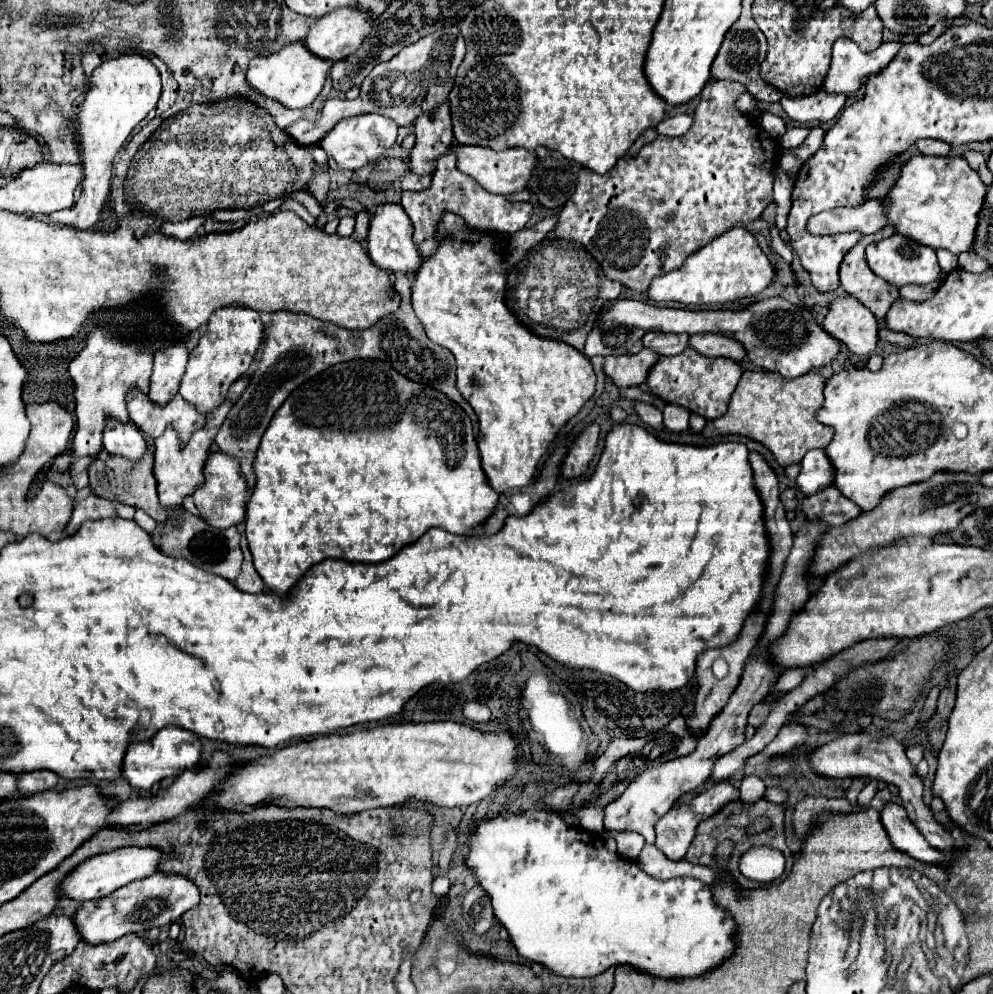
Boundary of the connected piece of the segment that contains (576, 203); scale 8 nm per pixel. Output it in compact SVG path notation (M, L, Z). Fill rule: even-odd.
M710 80L700 94L694 122L686 134L678 138L658 136L646 144L636 158L620 158L616 168L604 176L582 168L574 196L570 196L562 208L558 226L548 236L580 242L600 262L610 280L630 290L646 292L656 276L682 266L692 252L706 246L716 236L760 218L764 208L772 202L772 182L774 168L780 160L780 144L762 130L760 122L748 118L734 106L744 92L746 86L740 82Z

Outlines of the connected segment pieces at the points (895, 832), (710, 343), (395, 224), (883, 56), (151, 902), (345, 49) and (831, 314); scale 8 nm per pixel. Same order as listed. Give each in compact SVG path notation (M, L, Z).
M886 804L886 808L882 810L882 824L892 840L892 844L902 850L904 854L926 862L926 864L948 864L948 858L940 852L934 850L924 836L918 832L918 828L910 822L908 814L904 808L896 806L896 804Z
M698 334L690 336L688 346L700 352L702 356L708 358L730 358L730 360L742 360L744 358L744 348L742 344L736 344L736 340L730 340L728 336L718 336L718 334Z
M382 204L376 208L370 220L370 234L368 234L368 254L376 266L388 272L418 272L424 258L418 252L418 246L412 240L414 226L410 224L410 218L406 216L404 208L400 204Z
M836 40L834 60L824 80L824 90L846 95L856 92L862 84L862 78L886 68L900 46L902 42L884 42L874 52L862 52L852 40Z
M156 872L142 880L134 880L104 898L82 902L76 910L76 914L72 916L72 922L74 922L82 942L104 944L104 942L118 940L120 936L126 936L132 932L144 934L146 930L150 930L154 926L160 928L160 926L172 924L186 910L194 908L198 904L198 900L200 900L198 888L192 880L184 880L184 876L162 876L160 872Z
M362 8L358 12L330 12L326 20L316 20L304 44L314 56L336 62L354 54L372 30L374 18Z
M852 296L832 302L824 318L824 330L842 342L852 354L870 356L878 348L876 318Z

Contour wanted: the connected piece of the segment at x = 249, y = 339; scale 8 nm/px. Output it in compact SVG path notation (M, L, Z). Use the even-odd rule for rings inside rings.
M250 308L216 310L210 316L206 332L200 338L198 346L190 352L190 360L180 382L180 396L188 404L192 404L198 412L210 414L226 400L230 386L248 372L262 340L264 340L264 324L256 310Z

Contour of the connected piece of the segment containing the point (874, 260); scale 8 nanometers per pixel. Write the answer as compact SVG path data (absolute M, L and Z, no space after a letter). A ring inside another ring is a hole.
M892 234L880 242L874 242L866 248L866 260L874 274L878 274L882 280L886 280L892 286L906 286L906 284L930 284L938 280L940 266L936 260L936 250L926 248L924 244L918 244L916 240L910 240L902 234Z

